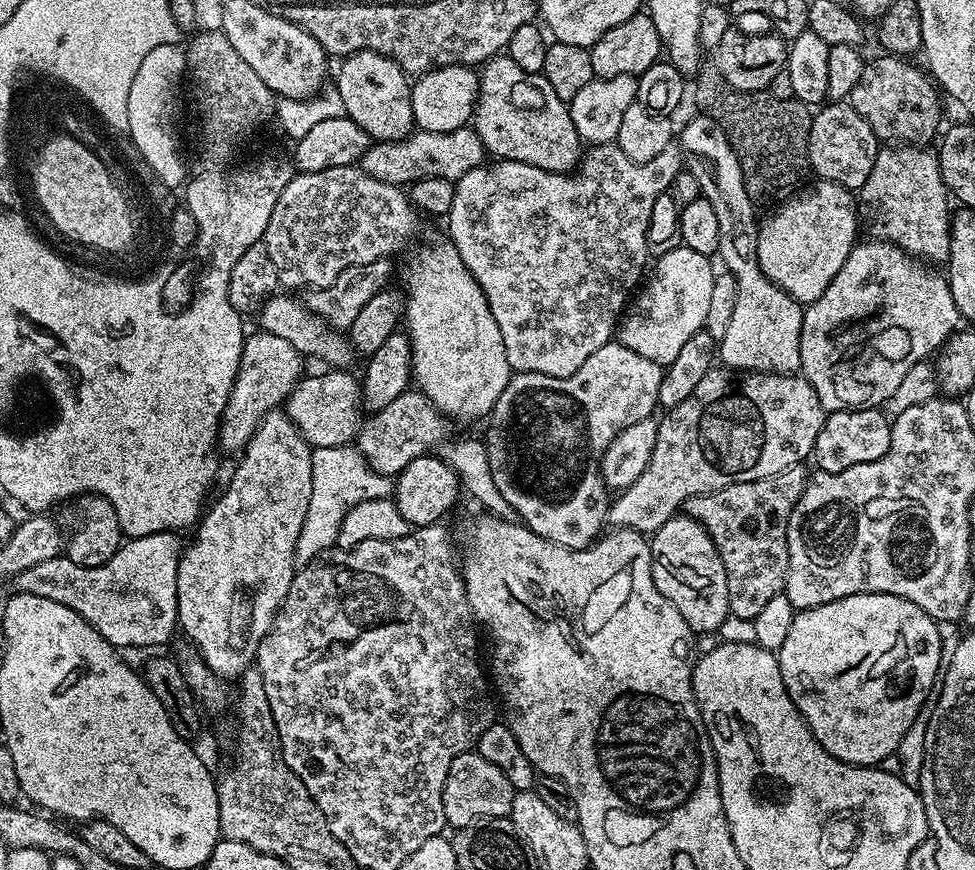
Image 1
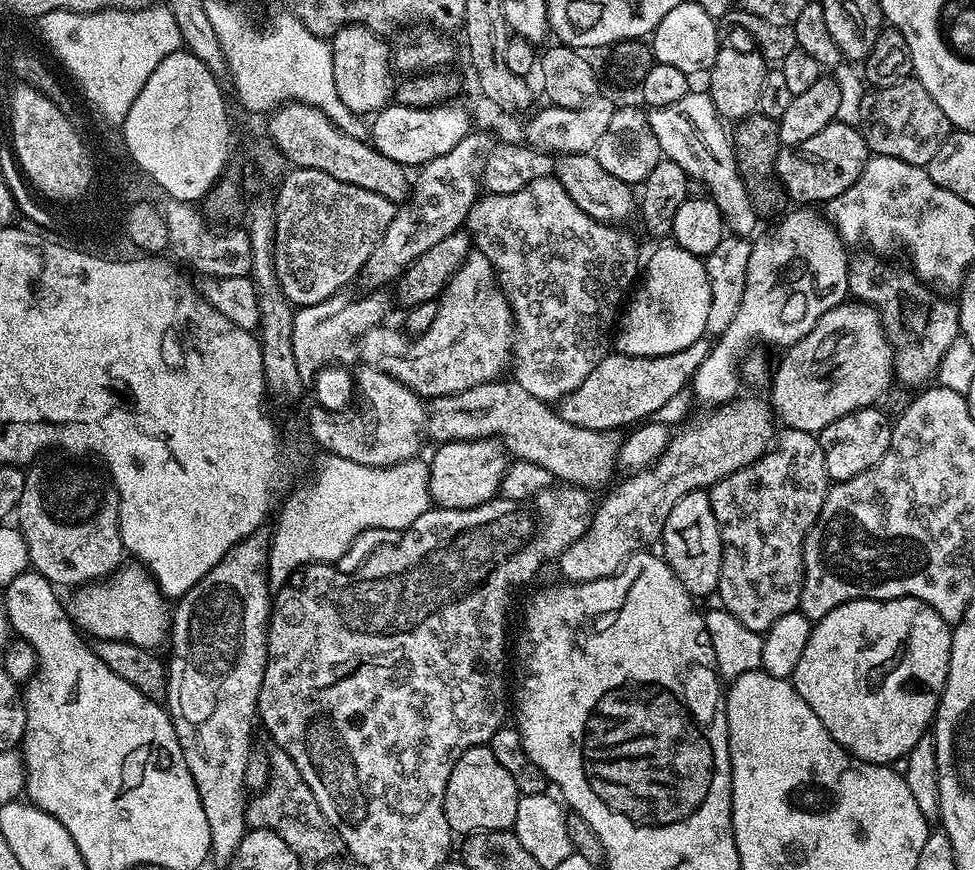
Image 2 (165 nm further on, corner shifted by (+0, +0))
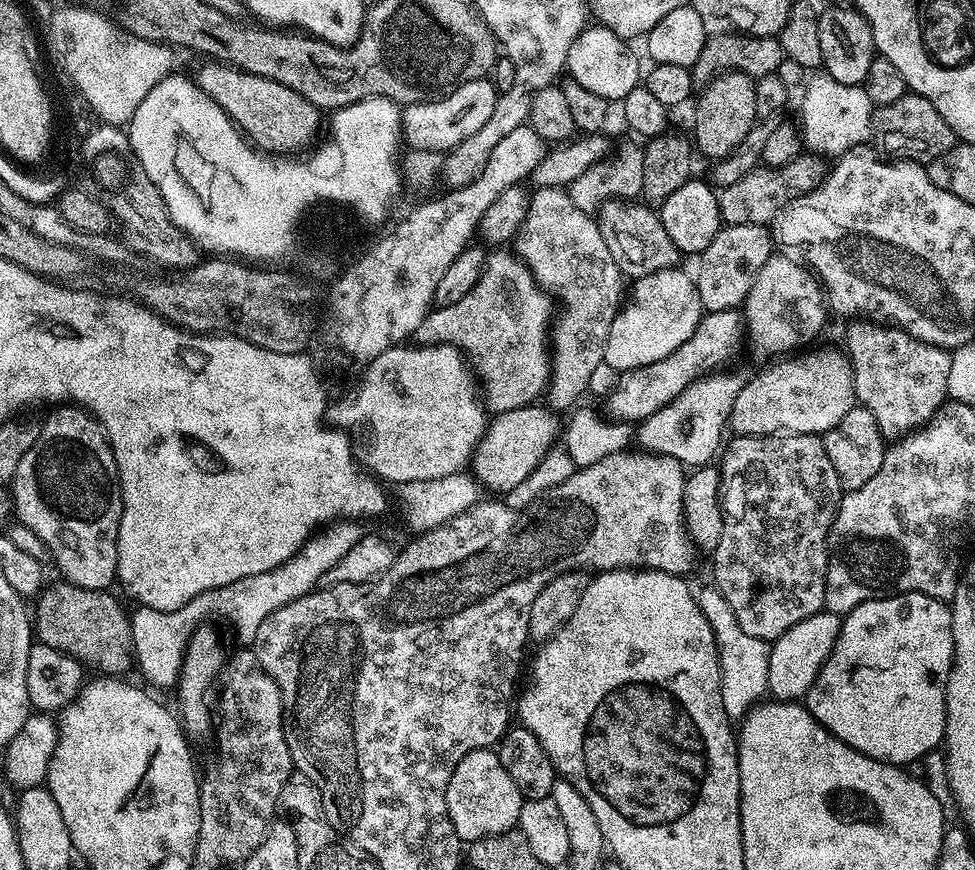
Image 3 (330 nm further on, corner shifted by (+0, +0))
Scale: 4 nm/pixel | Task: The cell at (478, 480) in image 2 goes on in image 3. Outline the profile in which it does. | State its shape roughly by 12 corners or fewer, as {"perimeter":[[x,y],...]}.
{"perimeter":[[540,402],[493,415],[470,461],[505,494],[533,474],[561,435]]}

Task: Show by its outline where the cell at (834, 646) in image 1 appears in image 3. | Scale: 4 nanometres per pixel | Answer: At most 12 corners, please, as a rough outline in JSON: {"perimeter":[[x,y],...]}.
{"perimeter":[[867,600],[802,703],[883,764],[943,745],[952,609]]}

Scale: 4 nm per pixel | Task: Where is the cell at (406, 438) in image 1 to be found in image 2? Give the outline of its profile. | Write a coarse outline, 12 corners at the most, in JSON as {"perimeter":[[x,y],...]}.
{"perimeter":[[515,378],[430,404],[435,443],[491,440],[597,490],[621,441],[562,419]]}

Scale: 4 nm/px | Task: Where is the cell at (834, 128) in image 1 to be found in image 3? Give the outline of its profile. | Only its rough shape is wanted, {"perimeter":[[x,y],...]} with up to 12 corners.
{"perimeter":[[801,154],[756,166],[719,189],[720,219],[771,225],[824,180],[826,164]]}

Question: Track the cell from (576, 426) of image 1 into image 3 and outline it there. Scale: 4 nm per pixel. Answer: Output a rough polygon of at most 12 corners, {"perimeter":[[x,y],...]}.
{"perimeter":[[739,311],[704,312],[674,354],[638,366],[608,400],[639,422],[723,369],[742,334]]}

